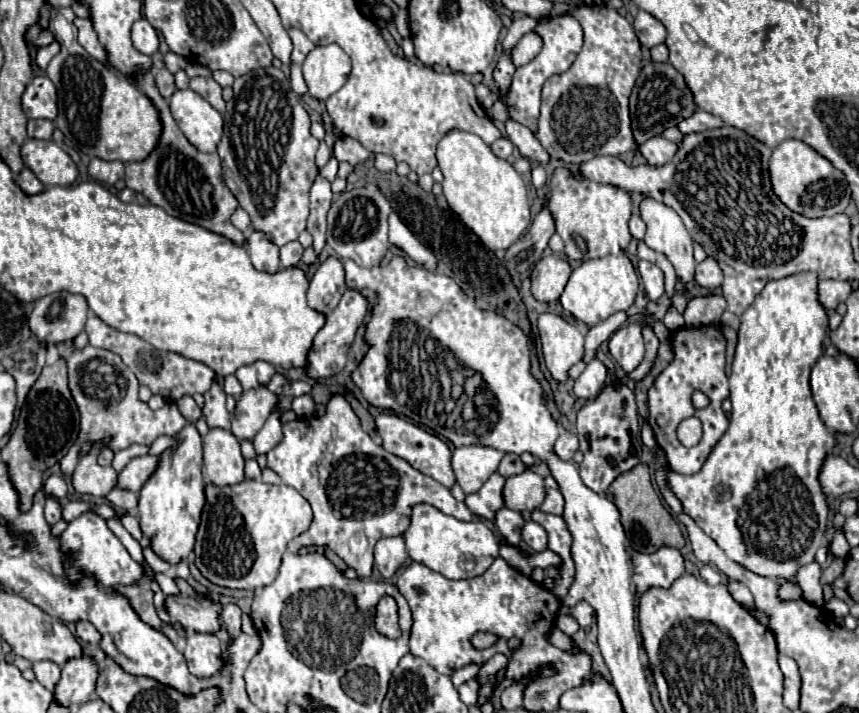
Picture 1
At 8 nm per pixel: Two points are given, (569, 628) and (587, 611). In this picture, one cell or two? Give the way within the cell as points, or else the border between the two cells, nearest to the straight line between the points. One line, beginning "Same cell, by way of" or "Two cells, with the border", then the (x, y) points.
Two cells, with the border (558, 616), (572, 616), (579, 623), (580, 627)

